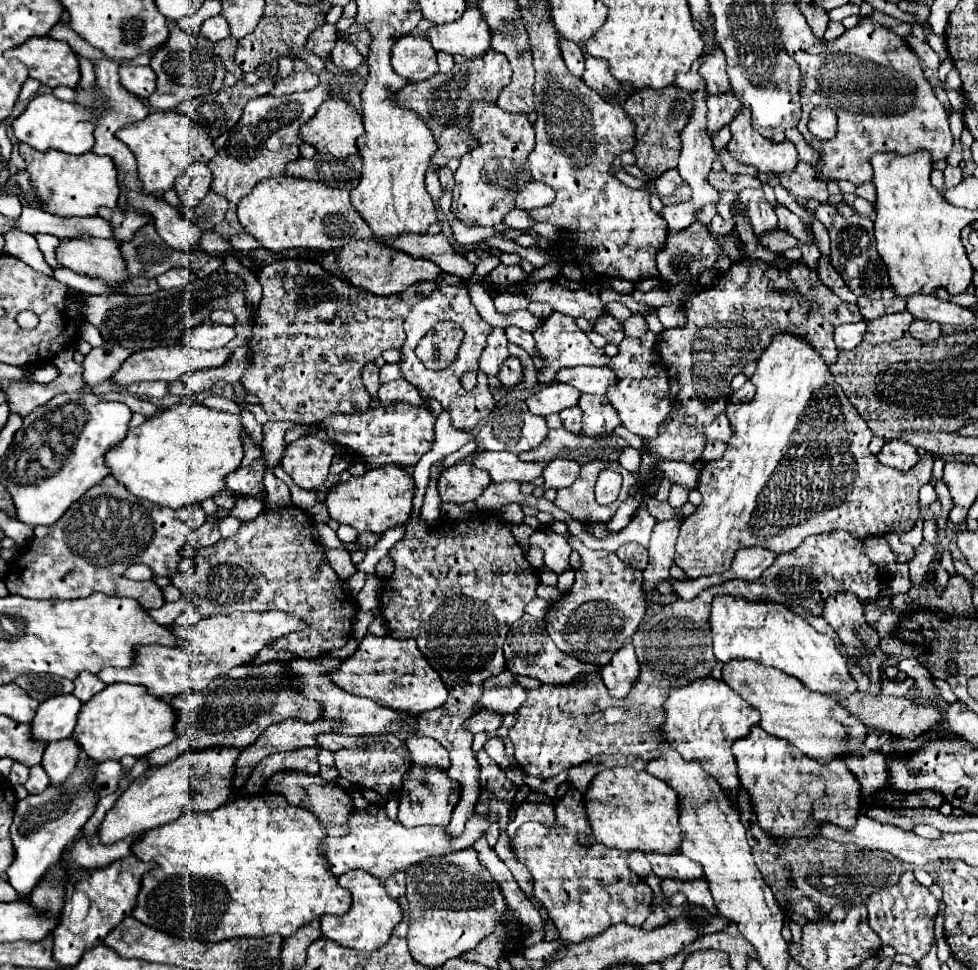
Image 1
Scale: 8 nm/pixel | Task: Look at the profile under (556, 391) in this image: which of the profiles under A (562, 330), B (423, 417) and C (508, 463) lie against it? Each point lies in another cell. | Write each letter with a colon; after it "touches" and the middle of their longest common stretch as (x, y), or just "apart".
A: touches (547, 384)
B: apart
C: apart

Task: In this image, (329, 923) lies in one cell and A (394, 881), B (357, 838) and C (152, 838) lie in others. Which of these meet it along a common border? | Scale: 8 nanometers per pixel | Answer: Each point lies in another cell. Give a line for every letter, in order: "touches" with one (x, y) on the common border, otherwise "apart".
A: touches (387, 891)
B: touches (363, 871)
C: touches (350, 905)

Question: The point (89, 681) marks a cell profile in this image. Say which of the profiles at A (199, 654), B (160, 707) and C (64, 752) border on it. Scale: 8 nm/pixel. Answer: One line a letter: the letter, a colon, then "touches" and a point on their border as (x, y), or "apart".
A: touches (102, 679)
B: touches (95, 694)
C: apart

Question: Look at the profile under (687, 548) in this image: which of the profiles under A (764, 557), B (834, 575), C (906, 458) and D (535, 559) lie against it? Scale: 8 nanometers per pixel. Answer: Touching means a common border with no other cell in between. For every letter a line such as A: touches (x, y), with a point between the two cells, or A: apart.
A: touches (749, 547)
B: touches (820, 533)
C: touches (895, 468)
D: apart

